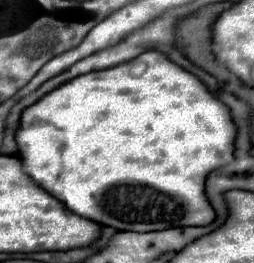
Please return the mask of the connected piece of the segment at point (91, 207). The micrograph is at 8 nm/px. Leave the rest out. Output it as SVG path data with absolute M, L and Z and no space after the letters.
M146 51L128 63L122 63L122 65L116 65L104 71L92 71L92 73L80 75L64 83L64 87L60 85L58 89L44 95L44 99L40 99L38 103L34 103L22 113L20 129L16 133L16 143L18 143L18 151L20 151L20 157L22 157L22 163L28 175L34 181L38 181L42 189L46 189L56 199L60 199L72 213L86 217L90 221L96 221L100 225L114 227L118 231L162 231L162 229L172 229L172 227L210 225L216 219L212 205L208 205L208 197L204 199L204 177L212 169L218 169L220 165L232 159L232 147L234 147L236 133L238 129L236 129L230 109L218 97L214 97L198 77L194 77L190 71L170 61L160 51Z

